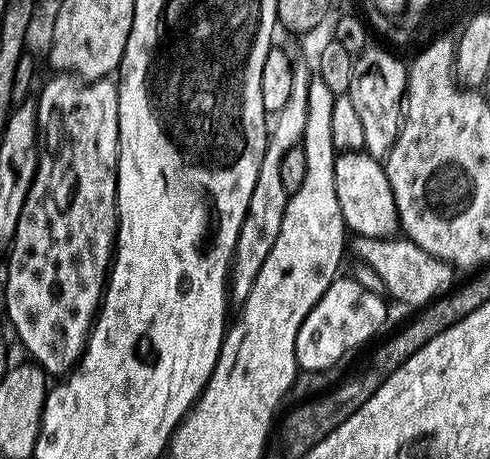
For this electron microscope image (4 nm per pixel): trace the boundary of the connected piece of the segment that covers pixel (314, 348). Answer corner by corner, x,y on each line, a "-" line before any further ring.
338,278
318,298
314,310
306,314
306,322
298,330
296,339
296,363
306,371
326,371
340,364
339,360
347,352
360,348
380,327
388,316
388,308
384,305
384,296
370,294
366,286
362,286
351,278

